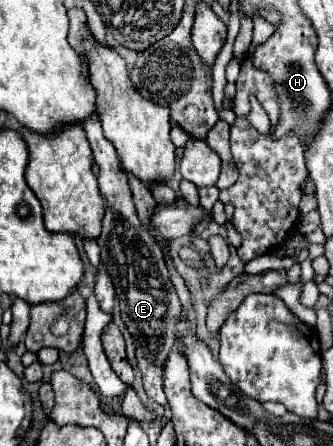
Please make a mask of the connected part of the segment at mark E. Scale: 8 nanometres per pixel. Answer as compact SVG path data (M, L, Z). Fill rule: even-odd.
M90 115L82 121L82 127L88 135L88 143L94 153L94 161L100 165L100 195L104 199L104 219L102 219L102 233L98 237L100 247L100 263L106 267L116 297L120 303L122 321L126 323L128 331L136 339L136 357L138 357L138 369L142 371L142 383L150 399L158 401L160 405L166 405L166 395L162 389L162 363L166 361L166 355L170 353L174 345L174 315L182 311L180 299L176 295L174 285L170 283L168 269L164 263L164 255L160 251L160 245L156 239L142 227L136 207L132 203L128 181L122 173L122 167L118 163L116 149L108 143L108 139L102 133L98 115Z

